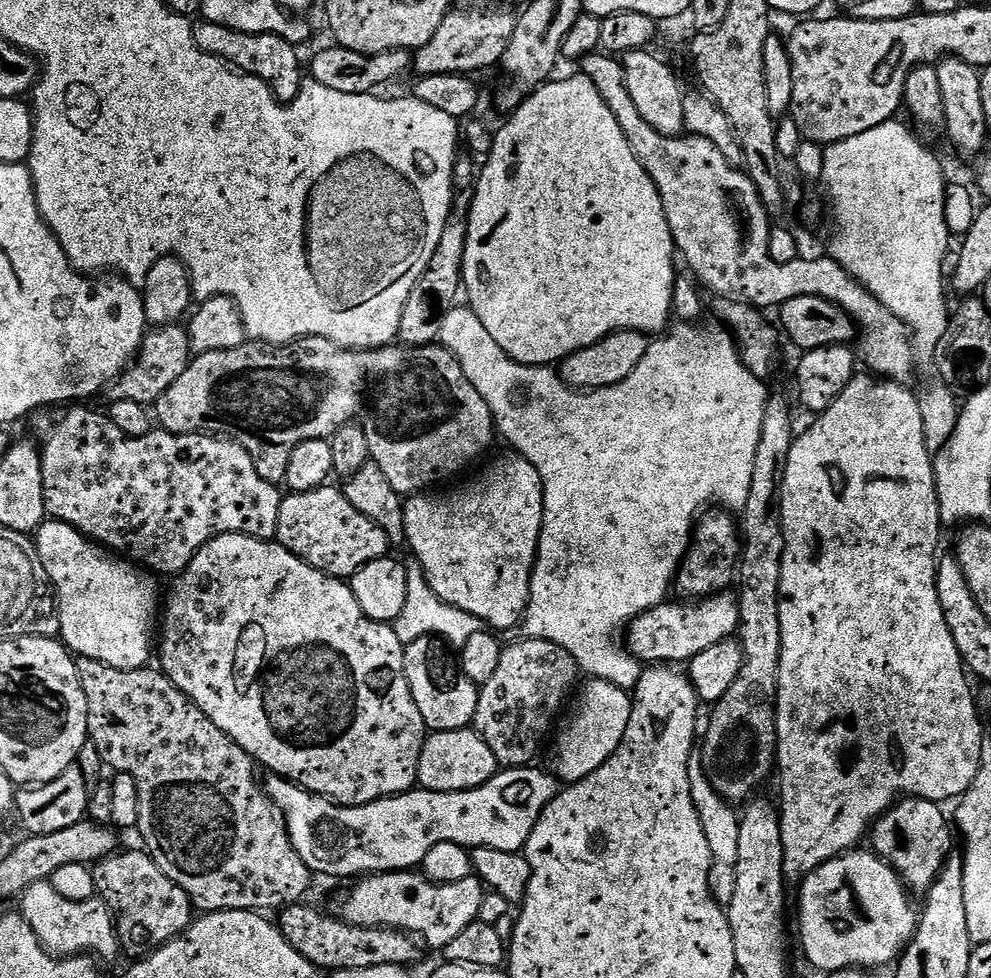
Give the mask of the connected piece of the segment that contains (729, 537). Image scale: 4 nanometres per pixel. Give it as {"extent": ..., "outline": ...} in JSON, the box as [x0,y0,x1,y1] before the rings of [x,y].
{"extent":[674,511,742,602],"outline":[[[705,511],[699,517],[692,534],[692,543],[688,545],[688,552],[684,561],[680,563],[680,570],[674,581],[675,591],[681,592],[683,599],[688,602],[705,600],[708,596],[717,596],[720,592],[727,592],[737,583],[740,554],[742,551],[742,528],[731,511]]]}

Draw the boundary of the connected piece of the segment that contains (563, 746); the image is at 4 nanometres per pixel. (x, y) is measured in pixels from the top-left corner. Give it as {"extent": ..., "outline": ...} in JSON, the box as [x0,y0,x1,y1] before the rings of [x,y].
{"extent":[554,679,633,784],"outline":[[[589,679],[587,683],[588,685],[584,689],[582,689],[583,687],[579,689],[579,692],[581,691],[580,701],[577,702],[576,709],[573,710],[572,717],[568,720],[568,725],[564,729],[561,727],[554,736],[554,741],[556,740],[554,774],[559,781],[566,784],[576,783],[598,771],[616,753],[622,738],[626,734],[626,726],[630,726],[633,697],[625,689],[614,686],[605,680]]]}

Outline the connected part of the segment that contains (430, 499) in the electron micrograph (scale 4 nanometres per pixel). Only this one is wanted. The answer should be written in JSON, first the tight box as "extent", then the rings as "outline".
{"extent":[404,454,544,630],"outline":[[[519,454],[507,455],[508,456],[502,457],[501,460],[494,461],[493,464],[490,465],[489,468],[486,469],[485,472],[473,482],[473,484],[468,484],[465,486],[465,488],[456,488],[453,490],[453,492],[440,492],[437,494],[437,496],[428,496],[432,494],[412,494],[404,500],[404,534],[406,544],[407,547],[412,547],[411,555],[422,566],[424,577],[426,577],[426,579],[430,582],[430,586],[434,590],[434,594],[438,594],[438,598],[442,598],[442,602],[452,604],[458,610],[466,610],[470,614],[474,614],[474,618],[478,618],[481,622],[481,625],[487,626],[492,630],[500,630],[496,628],[512,628],[515,626],[515,624],[517,627],[517,625],[519,625],[524,619],[524,611],[528,608],[528,599],[530,598],[530,582],[532,581],[532,571],[536,565],[536,553],[540,551],[540,535],[542,534],[542,526],[544,525],[544,483],[538,474],[538,470],[534,470],[534,466],[526,459],[525,456],[521,456]]]}

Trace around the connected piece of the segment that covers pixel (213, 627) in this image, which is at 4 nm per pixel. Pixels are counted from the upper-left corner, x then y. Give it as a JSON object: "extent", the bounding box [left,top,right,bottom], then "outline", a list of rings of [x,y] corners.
{"extent":[158,534,426,808],"outline":[[[222,534],[206,542],[206,546],[194,554],[190,566],[186,566],[186,570],[179,573],[171,584],[168,601],[162,604],[164,633],[158,636],[159,671],[168,676],[184,696],[195,702],[198,710],[202,710],[202,714],[206,714],[206,718],[210,718],[218,730],[238,742],[238,746],[242,746],[242,750],[246,750],[246,754],[250,754],[257,765],[264,767],[265,764],[269,773],[291,780],[316,796],[326,796],[337,804],[347,804],[349,808],[413,791],[419,774],[419,756],[426,739],[426,729],[406,678],[406,645],[400,641],[392,624],[372,620],[364,613],[362,606],[358,606],[358,598],[354,598],[351,587],[343,579],[327,576],[325,572],[311,568],[302,562],[302,558],[290,554],[290,550],[286,550],[279,542],[259,540],[246,534]]]}

